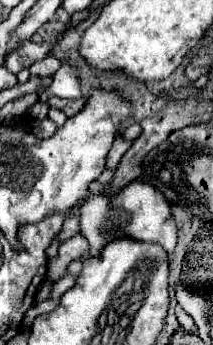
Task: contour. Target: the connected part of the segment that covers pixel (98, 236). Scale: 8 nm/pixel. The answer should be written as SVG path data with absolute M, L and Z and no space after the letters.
M133 181L125 185L121 193L117 193L115 197L107 197L103 193L91 193L81 205L79 225L81 225L81 235L89 241L87 253L91 257L97 257L107 243L119 237L159 243L169 253L173 253L177 245L177 227L171 215L171 207L163 197L163 193L145 181Z

